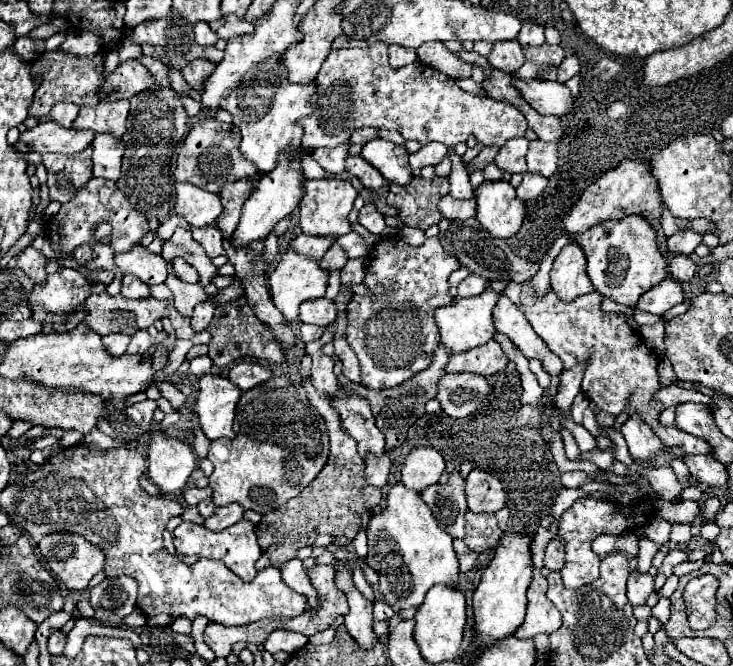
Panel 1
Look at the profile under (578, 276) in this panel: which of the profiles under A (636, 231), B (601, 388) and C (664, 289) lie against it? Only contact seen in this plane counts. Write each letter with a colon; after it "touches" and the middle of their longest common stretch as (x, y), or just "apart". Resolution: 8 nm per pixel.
A: touches (586, 263)
B: touches (569, 300)
C: apart

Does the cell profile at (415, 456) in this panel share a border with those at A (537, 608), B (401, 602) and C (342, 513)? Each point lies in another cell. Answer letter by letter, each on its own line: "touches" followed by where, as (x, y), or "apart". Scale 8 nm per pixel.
A: apart
B: touches (409, 488)
C: apart

